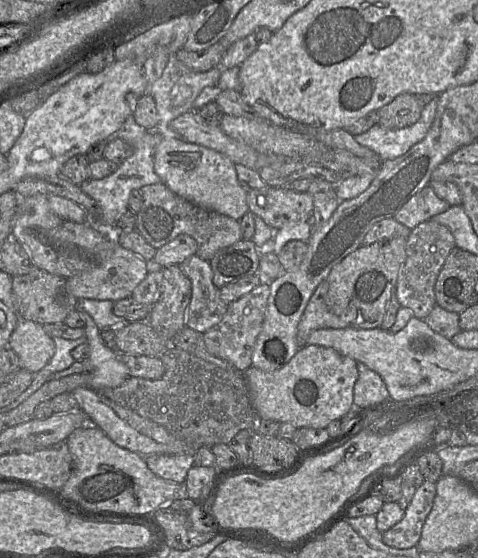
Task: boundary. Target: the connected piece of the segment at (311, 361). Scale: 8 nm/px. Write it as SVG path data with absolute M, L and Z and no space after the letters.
M305 345L301 347L298 352L286 364L284 364L281 368L275 371L262 371L252 365L247 370L243 371L241 375L243 380L246 381L248 385L249 396L251 399L252 406L259 418L275 420L279 423L289 422L293 424L296 428L326 428L332 421L343 417L352 408L352 405L354 404L354 385L358 379L358 367L357 361L348 356L340 354L332 348L323 347L319 345Z

